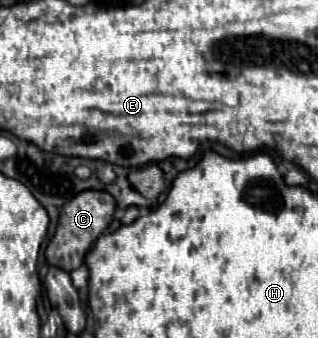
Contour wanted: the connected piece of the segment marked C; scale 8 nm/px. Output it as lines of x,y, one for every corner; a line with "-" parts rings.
82,191
78,193
72,201
68,201
62,207
60,213
60,221
58,221
58,229
52,237
52,241
46,247
46,259
50,265
56,265
64,271
74,271
82,265
86,253
90,251
90,247
94,245
94,241
102,235
102,231
110,225
112,215
114,215
116,203
114,197
108,191

